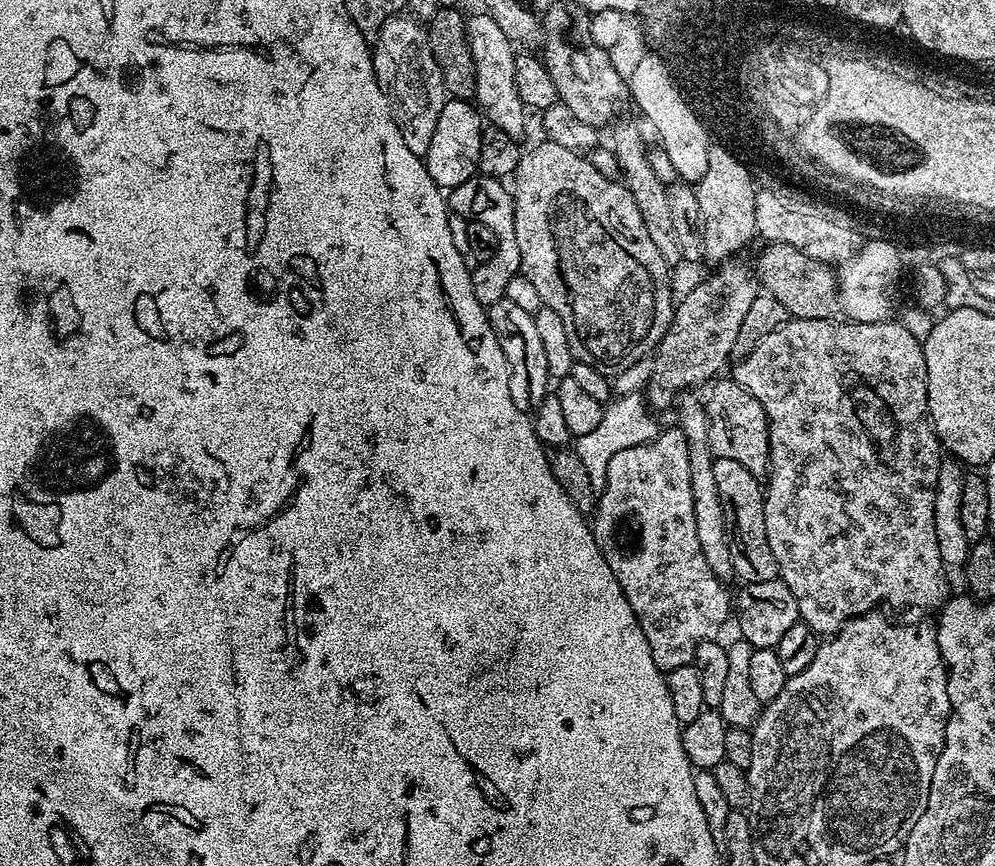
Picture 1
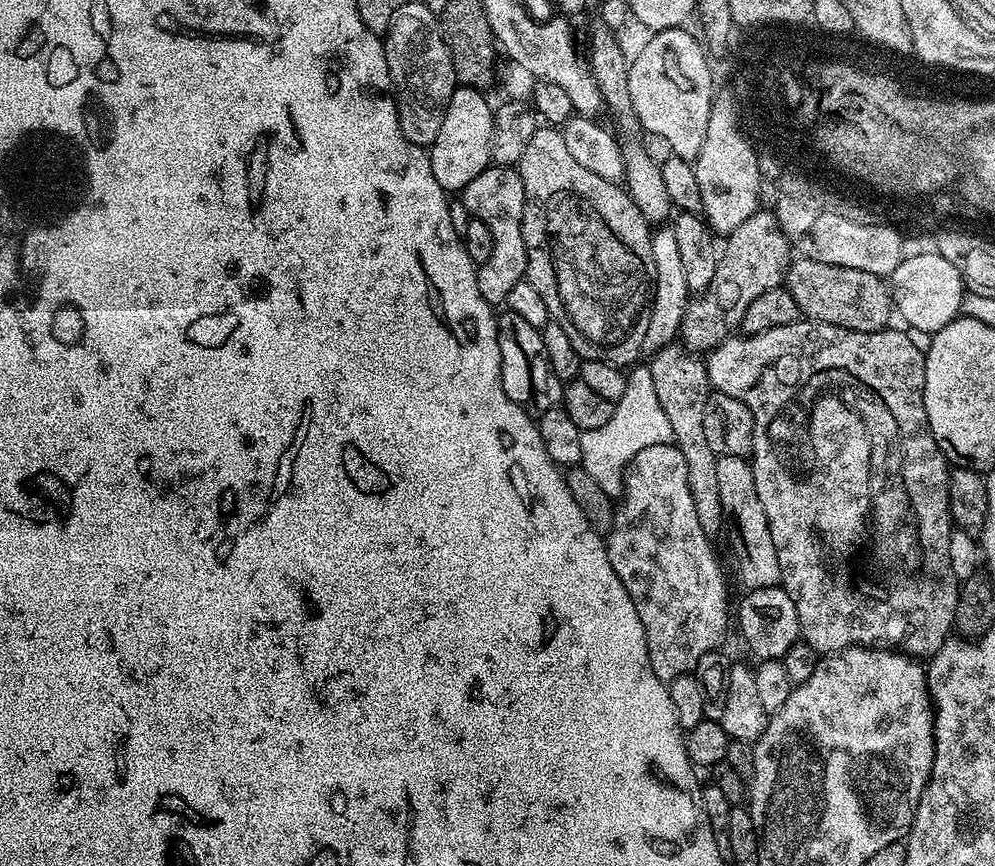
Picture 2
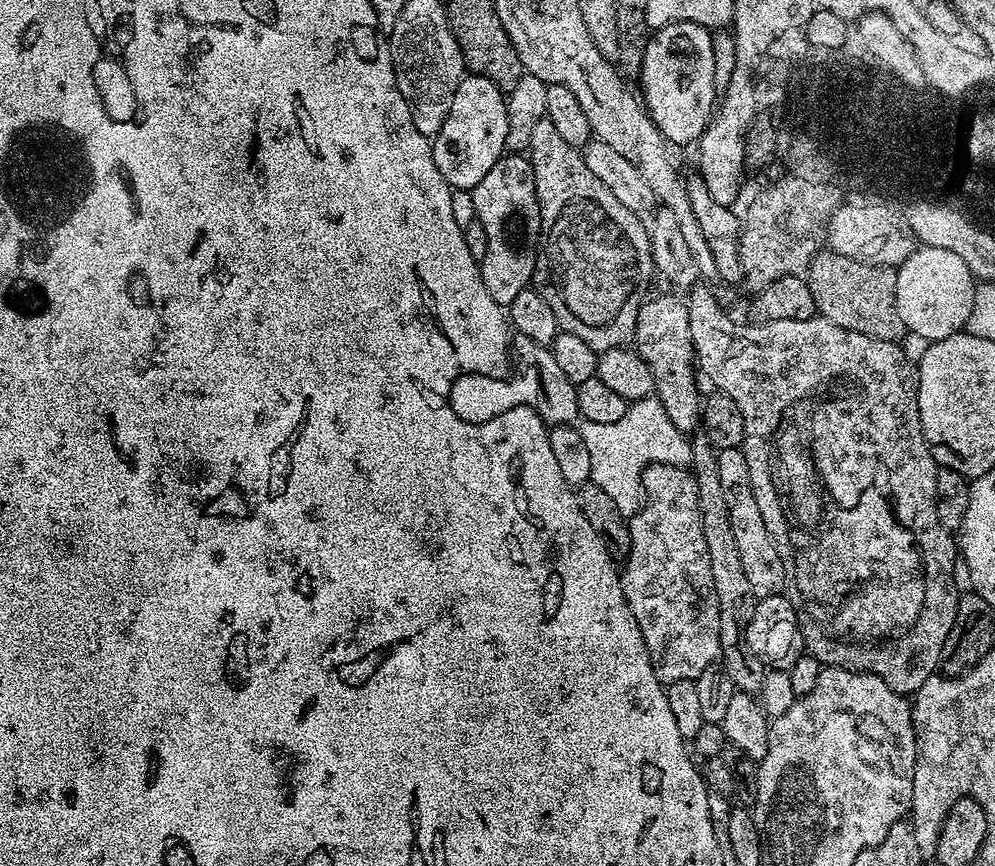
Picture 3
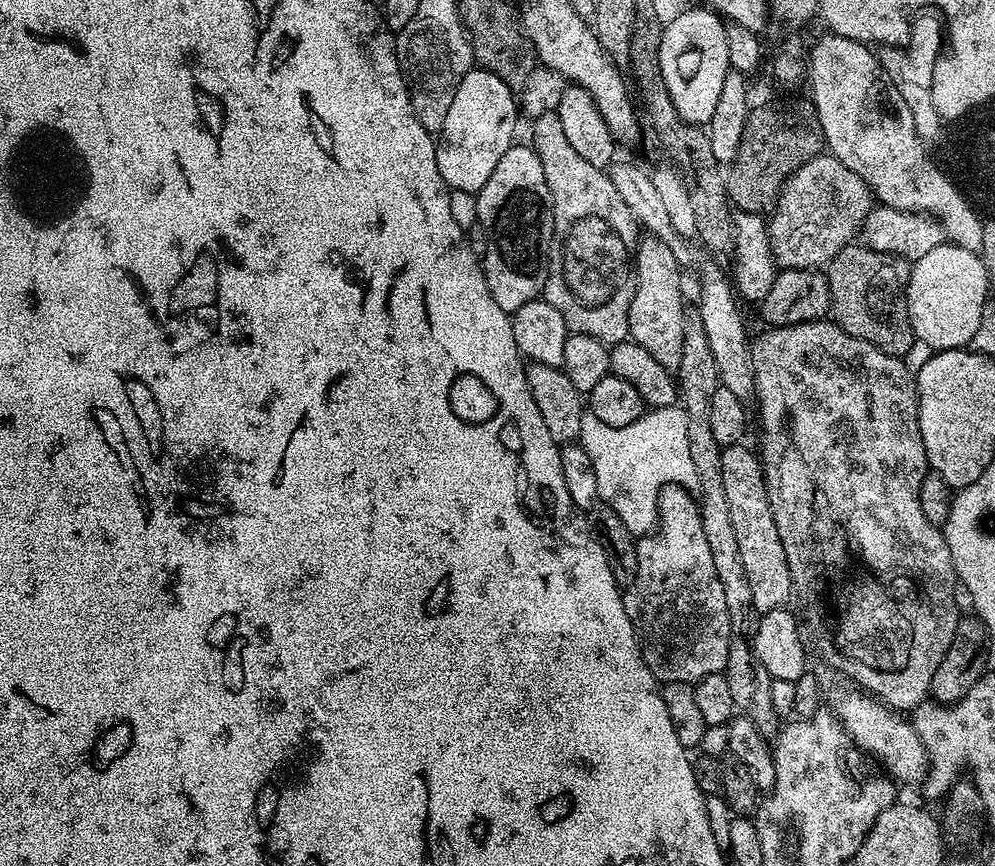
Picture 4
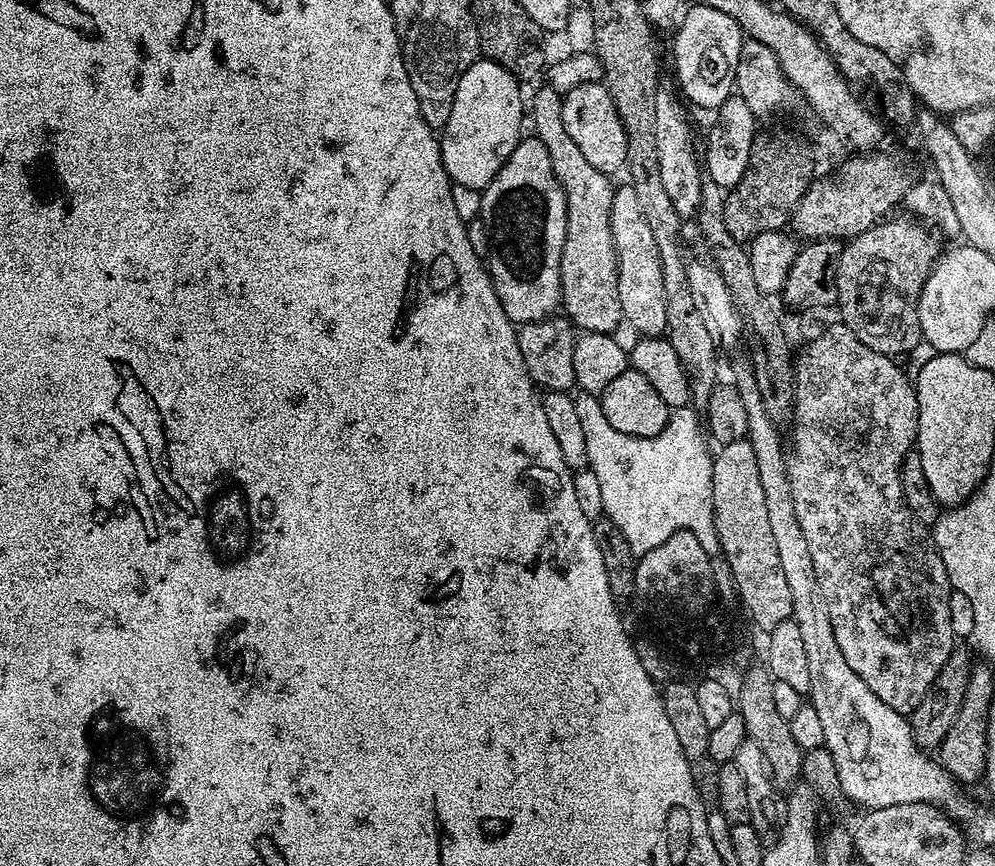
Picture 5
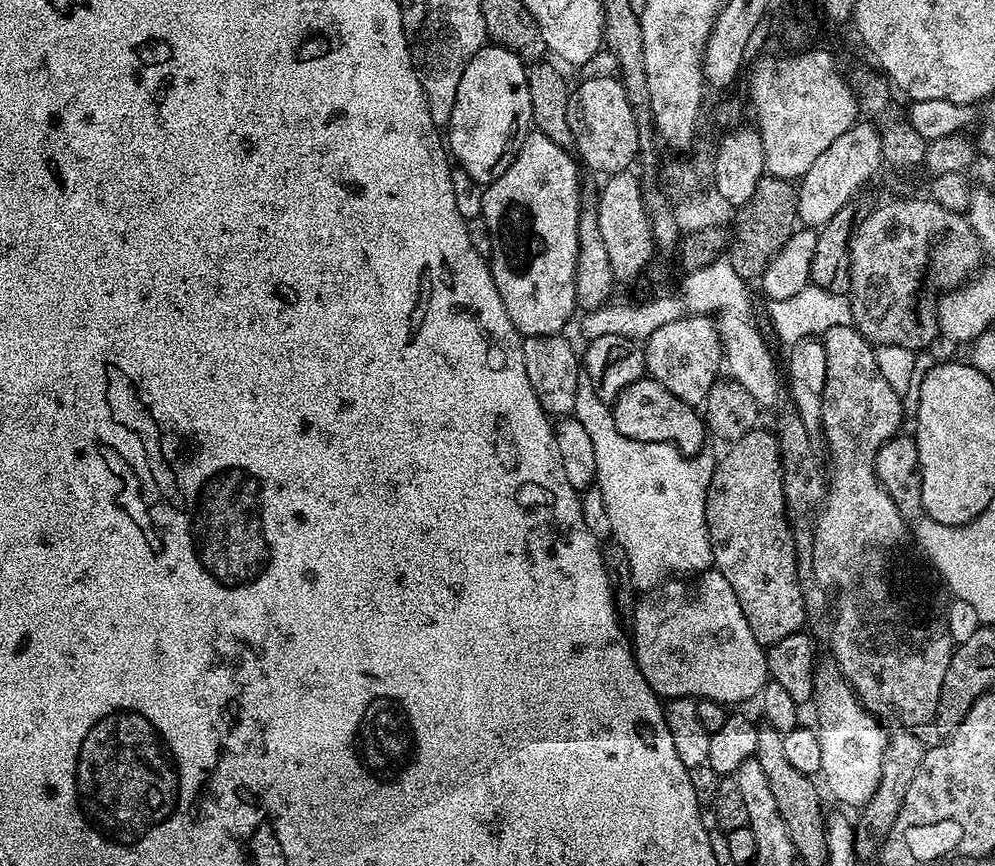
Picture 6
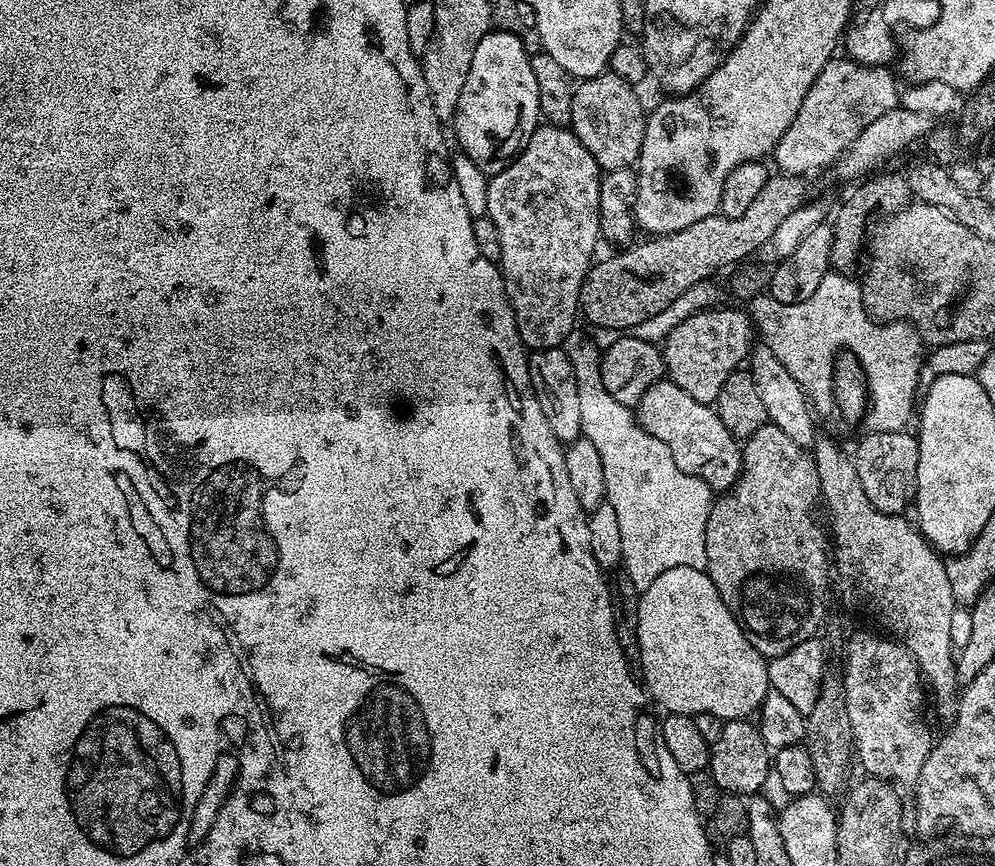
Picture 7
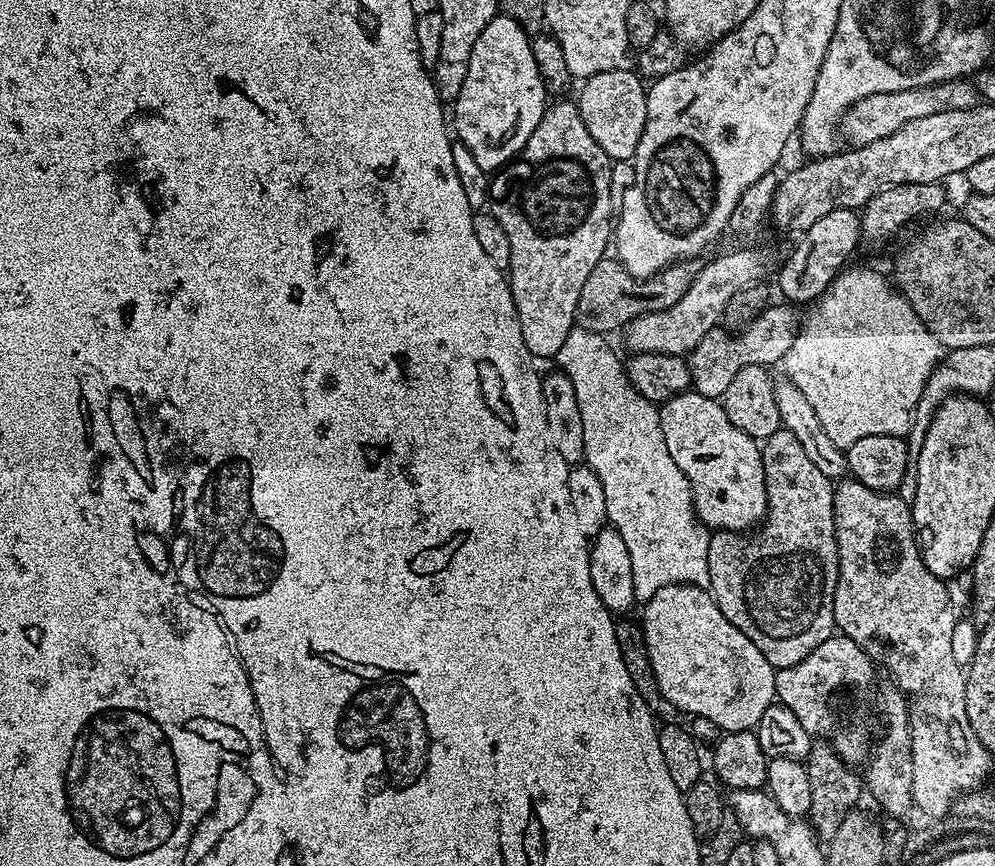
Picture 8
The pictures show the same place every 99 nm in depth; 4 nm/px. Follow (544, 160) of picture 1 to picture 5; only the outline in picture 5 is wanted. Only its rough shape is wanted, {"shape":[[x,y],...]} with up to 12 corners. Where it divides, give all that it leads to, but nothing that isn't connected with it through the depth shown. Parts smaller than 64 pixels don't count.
{"shape":[[530,96],[534,135],[566,198],[560,299],[584,332],[621,327],[609,173]]}

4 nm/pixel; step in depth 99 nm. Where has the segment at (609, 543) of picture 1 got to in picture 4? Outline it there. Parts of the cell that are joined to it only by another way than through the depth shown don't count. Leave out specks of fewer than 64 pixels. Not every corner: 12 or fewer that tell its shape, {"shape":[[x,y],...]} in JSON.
{"shape":[[658,494],[623,589],[661,685],[723,672],[730,610],[697,497]]}

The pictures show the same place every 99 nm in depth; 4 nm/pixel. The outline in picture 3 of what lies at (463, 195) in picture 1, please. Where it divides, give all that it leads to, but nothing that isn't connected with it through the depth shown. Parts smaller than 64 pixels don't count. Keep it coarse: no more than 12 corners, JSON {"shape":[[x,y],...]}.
{"shape":[[505,154],[471,189],[486,294],[532,284],[540,199],[531,159]]}

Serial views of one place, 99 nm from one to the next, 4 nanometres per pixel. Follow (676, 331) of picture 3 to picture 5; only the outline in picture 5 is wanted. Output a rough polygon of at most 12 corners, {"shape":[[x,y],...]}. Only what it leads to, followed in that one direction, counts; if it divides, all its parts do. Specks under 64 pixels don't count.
{"shape":[[630,182],[610,202],[618,302],[641,337],[664,336],[658,242]]}

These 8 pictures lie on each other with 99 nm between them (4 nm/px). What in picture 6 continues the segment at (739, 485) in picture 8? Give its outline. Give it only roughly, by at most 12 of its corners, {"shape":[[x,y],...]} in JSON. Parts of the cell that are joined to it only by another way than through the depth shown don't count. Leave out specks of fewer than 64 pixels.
{"shape":[[662,382],[626,386],[611,405],[618,434],[701,451],[704,417]]}

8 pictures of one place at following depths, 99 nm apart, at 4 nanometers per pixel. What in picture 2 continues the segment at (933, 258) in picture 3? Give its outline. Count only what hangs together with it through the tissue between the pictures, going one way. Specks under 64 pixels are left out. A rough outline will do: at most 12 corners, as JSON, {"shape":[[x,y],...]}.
{"shape":[[907,255],[890,275],[893,307],[931,334],[956,319],[964,287],[946,258]]}

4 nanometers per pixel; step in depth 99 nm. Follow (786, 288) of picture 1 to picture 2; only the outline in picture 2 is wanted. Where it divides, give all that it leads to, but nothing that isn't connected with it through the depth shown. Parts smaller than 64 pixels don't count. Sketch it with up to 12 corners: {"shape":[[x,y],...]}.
{"shape":[[796,258],[783,283],[818,324],[881,332],[894,316],[874,273]]}

